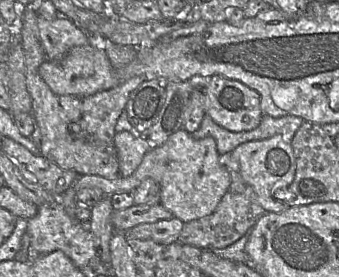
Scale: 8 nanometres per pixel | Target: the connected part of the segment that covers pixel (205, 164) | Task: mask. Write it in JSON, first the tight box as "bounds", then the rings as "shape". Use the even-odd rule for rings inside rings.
{"bounds":[58,128,231,223],"shape":[[[182,128],[171,134],[161,146],[150,149],[132,175],[127,177],[119,175],[114,179],[99,175],[80,175],[58,199],[69,217],[75,219],[78,190],[99,188],[106,196],[115,193],[133,193],[147,178],[152,178],[160,184],[160,204],[183,223],[212,214],[231,184],[230,172],[221,162],[214,138],[194,139]]]}

